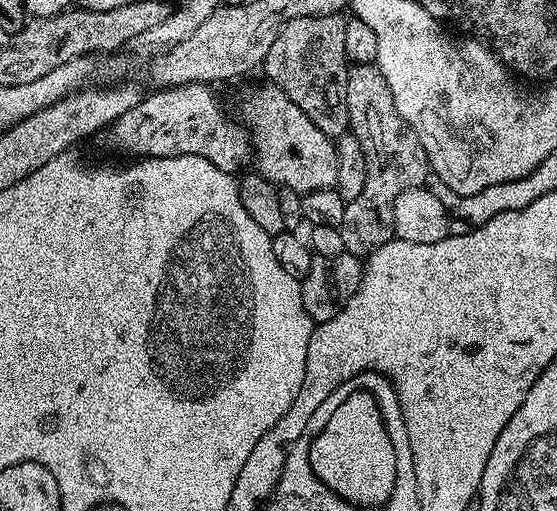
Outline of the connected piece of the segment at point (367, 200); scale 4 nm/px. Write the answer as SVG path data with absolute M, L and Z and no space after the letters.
M353 64L346 79L346 111L348 128L362 143L366 155L366 187L358 199L347 202L338 227L339 244L344 244L349 254L367 255L393 240L394 203L407 189L419 189L430 176L428 156L414 131L398 115L390 95L390 83L377 65Z

